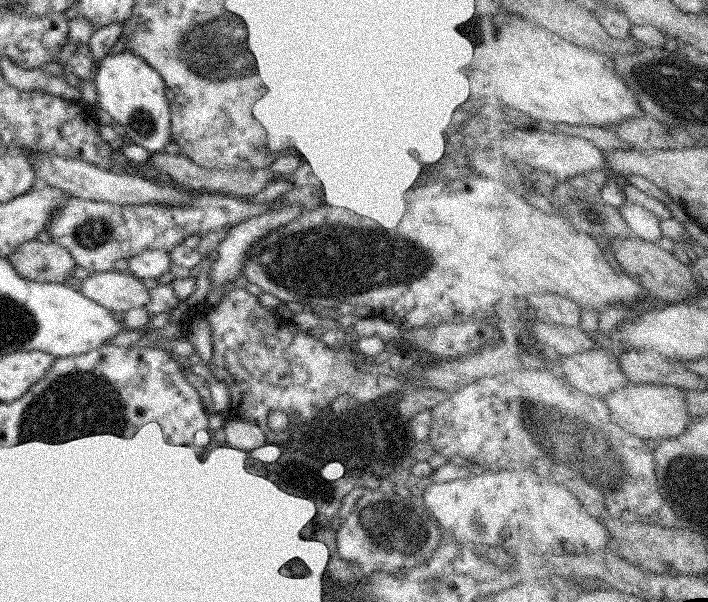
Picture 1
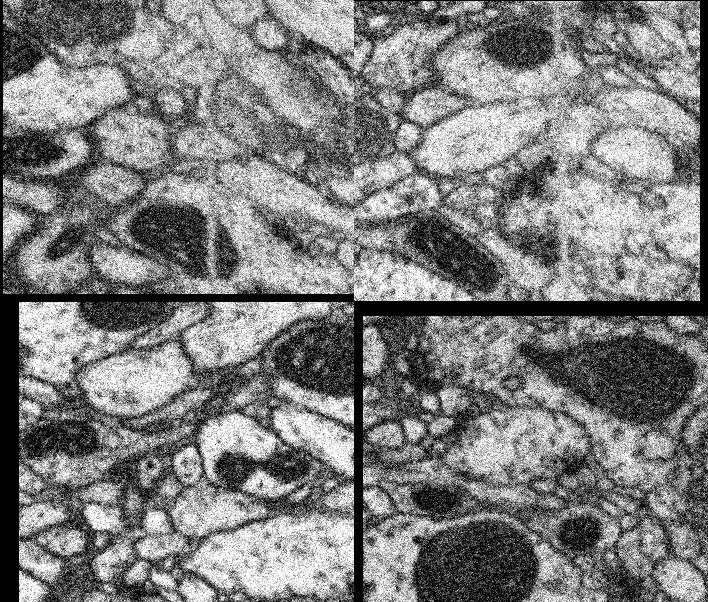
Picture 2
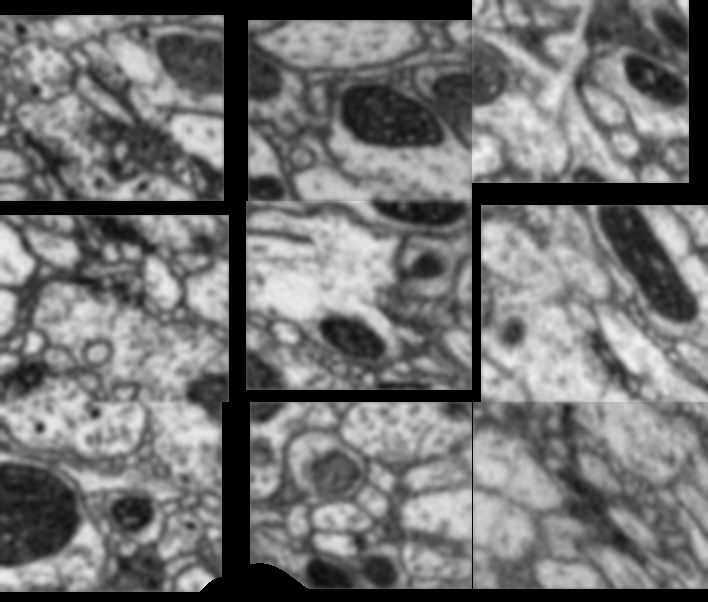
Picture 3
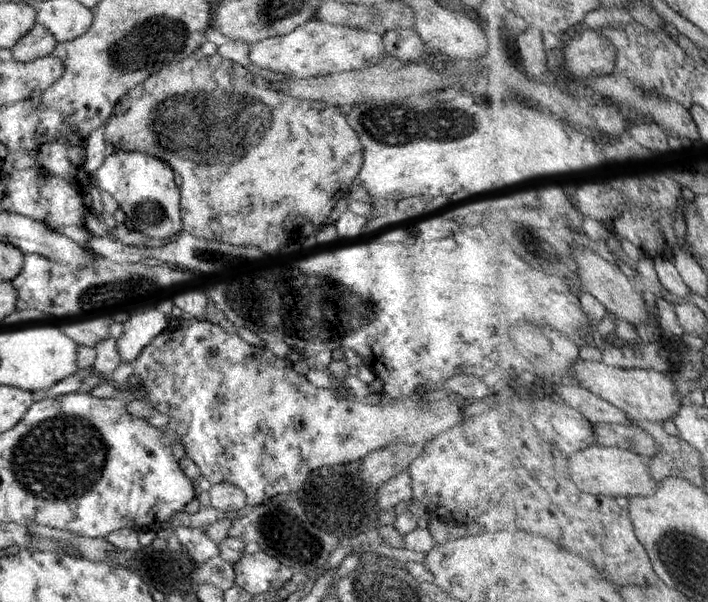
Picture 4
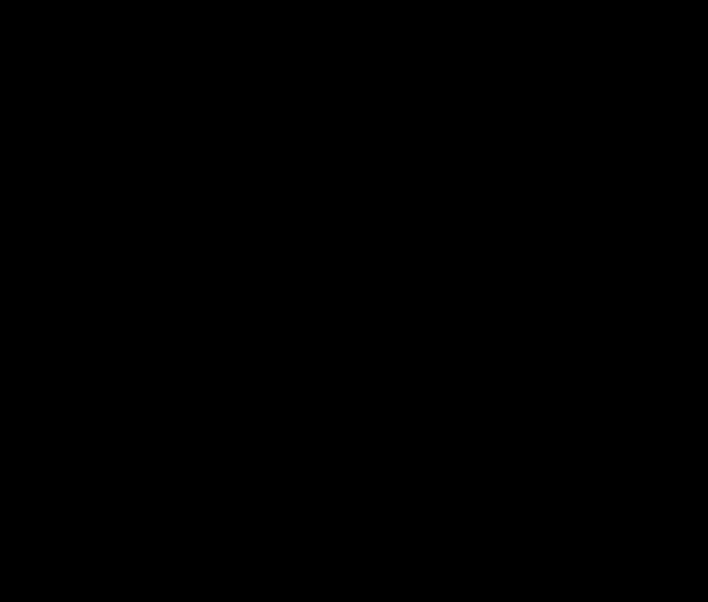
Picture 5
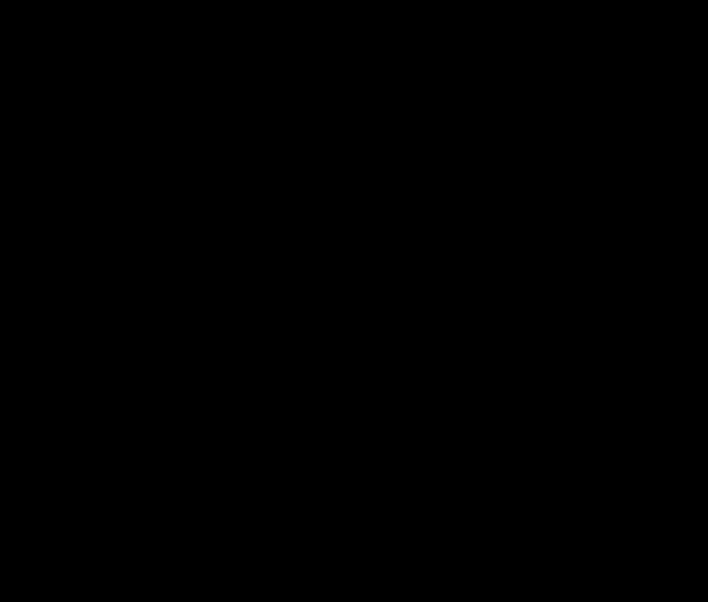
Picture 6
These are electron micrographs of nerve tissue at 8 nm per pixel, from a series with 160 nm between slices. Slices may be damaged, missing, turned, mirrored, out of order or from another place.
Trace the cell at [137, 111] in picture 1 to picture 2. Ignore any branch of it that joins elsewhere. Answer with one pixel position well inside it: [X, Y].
[238, 455]

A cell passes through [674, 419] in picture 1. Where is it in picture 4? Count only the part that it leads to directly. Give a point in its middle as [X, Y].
[604, 471]

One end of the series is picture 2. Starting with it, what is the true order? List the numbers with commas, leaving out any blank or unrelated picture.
2, 3, 4, 1

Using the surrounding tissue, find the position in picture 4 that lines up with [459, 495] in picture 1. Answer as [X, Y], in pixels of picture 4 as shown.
[450, 554]

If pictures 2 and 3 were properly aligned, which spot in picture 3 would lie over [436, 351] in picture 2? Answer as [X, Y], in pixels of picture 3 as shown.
[42, 318]

